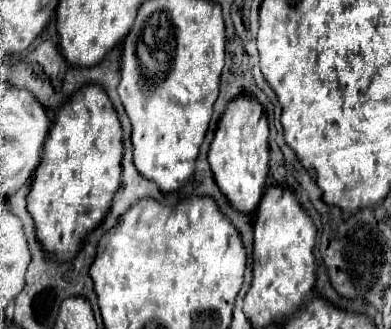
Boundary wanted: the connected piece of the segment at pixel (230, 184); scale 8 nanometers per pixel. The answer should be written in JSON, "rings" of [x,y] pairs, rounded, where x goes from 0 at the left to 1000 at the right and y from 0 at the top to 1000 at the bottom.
{"rings":[[[616,289],[581,319],[535,453],[535,495],[555,568],[586,605],[596,635],[627,653],[642,653],[662,629],[662,611],[678,587],[678,550],[688,520],[683,416],[688,380],[668,313],[647,295]]]}

